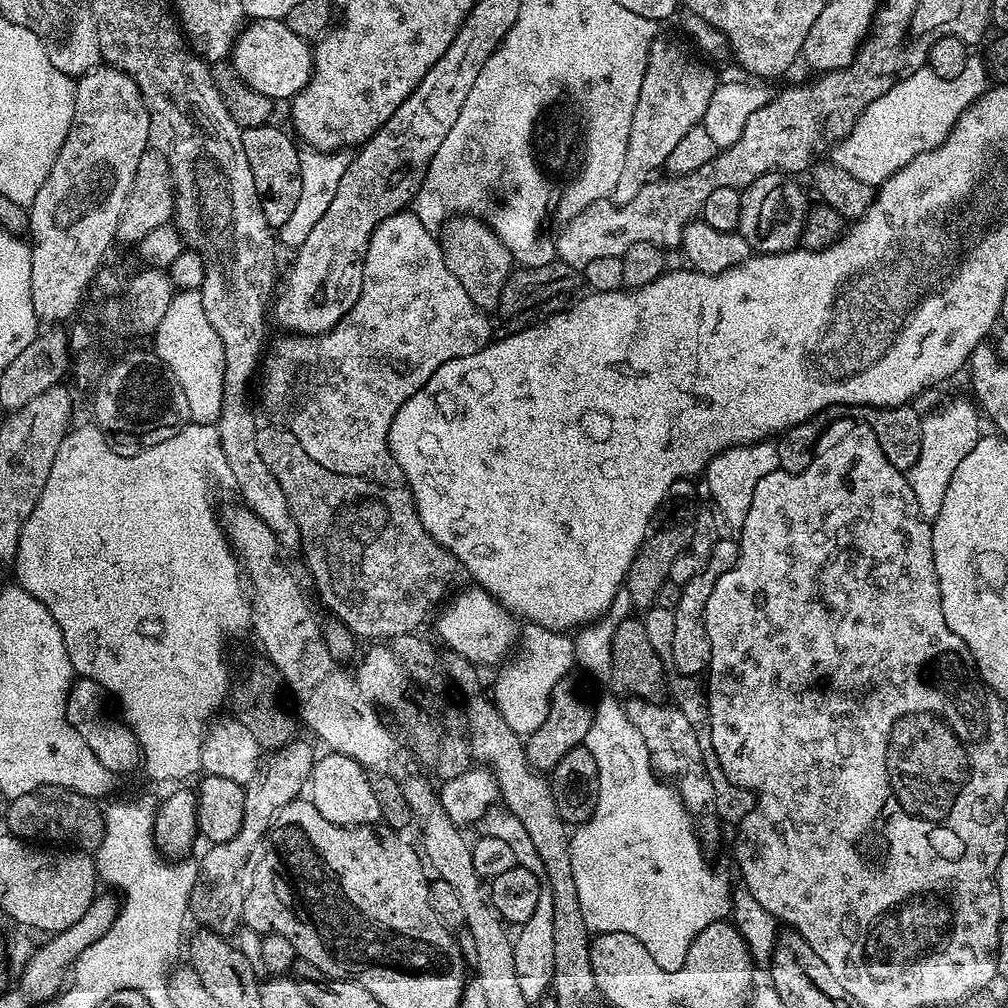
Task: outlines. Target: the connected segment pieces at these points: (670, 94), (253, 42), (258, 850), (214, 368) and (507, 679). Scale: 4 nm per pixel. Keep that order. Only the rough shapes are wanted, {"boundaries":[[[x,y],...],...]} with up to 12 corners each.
{"boundaries":[[[656,48],[616,200],[667,163],[717,83],[703,59]],[[284,20],[245,23],[230,65],[258,94],[291,101],[313,49]],[[293,738],[244,789],[242,830],[213,844],[188,899],[201,929],[232,934],[282,806],[314,755]],[[196,290],[179,291],[154,335],[195,424],[216,424],[222,338]],[[531,622],[490,689],[527,738],[578,657],[571,635]]]}

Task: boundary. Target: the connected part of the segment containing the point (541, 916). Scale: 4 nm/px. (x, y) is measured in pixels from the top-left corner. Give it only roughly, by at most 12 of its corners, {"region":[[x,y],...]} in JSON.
{"region":[[502,804],[487,835],[508,843],[540,884],[538,904],[513,939],[514,964],[532,1005],[553,976],[553,898],[530,834]]}

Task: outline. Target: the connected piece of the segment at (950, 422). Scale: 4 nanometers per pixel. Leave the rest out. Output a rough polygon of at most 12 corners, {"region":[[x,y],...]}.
{"region":[[960,400],[922,419],[907,472],[931,522],[946,486],[979,442],[981,413]]}

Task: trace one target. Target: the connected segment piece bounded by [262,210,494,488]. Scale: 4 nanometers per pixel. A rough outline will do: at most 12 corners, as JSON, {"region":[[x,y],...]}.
{"region":[[412,210],[262,364],[302,450],[398,488],[397,410],[494,333]]}

